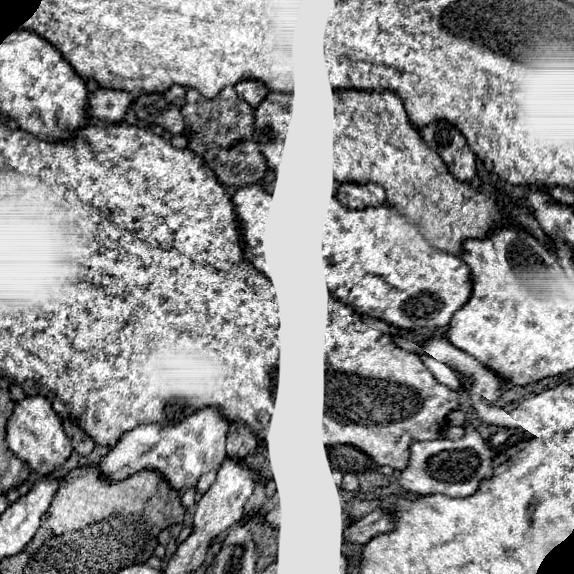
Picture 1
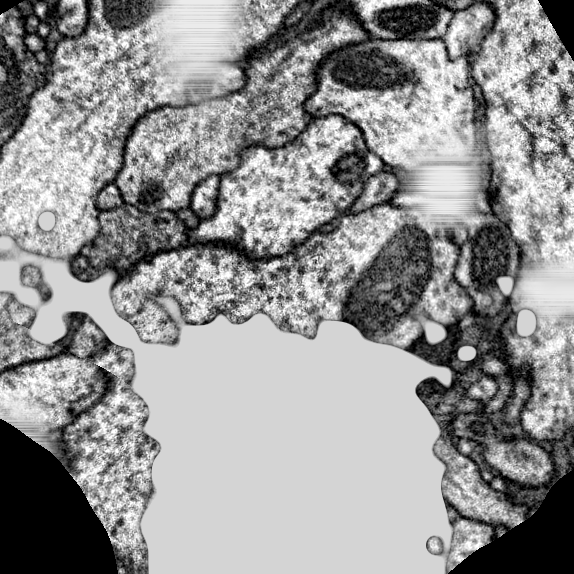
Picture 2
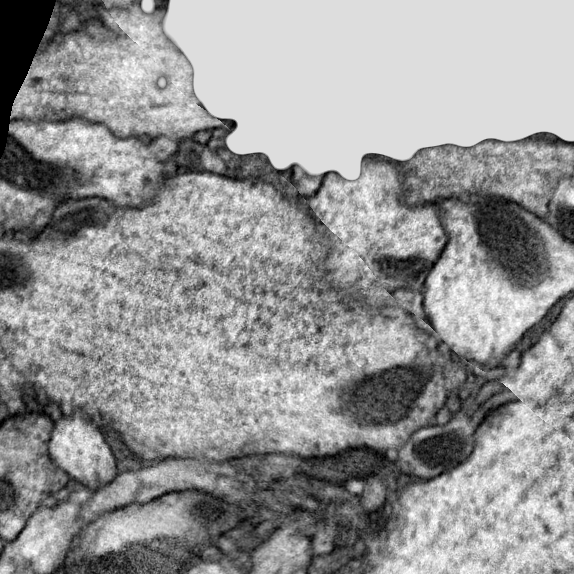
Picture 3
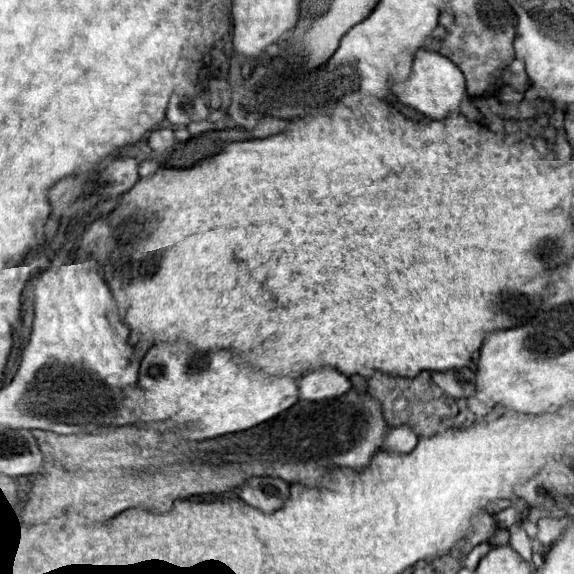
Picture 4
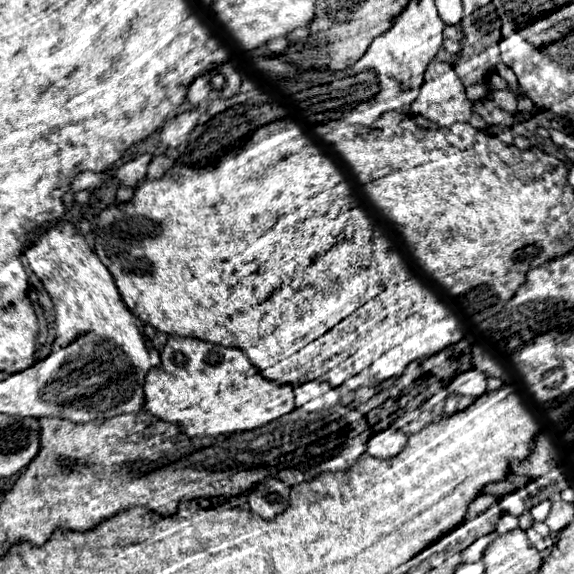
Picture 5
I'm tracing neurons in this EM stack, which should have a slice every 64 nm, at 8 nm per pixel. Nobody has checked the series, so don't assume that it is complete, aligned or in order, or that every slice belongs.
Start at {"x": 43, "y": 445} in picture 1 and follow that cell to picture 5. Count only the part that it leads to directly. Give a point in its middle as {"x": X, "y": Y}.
{"x": 443, "y": 99}

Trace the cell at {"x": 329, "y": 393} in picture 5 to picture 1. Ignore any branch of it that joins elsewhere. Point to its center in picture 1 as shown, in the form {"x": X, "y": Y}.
{"x": 351, "y": 195}

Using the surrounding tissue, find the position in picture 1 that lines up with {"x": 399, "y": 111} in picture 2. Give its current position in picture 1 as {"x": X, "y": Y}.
{"x": 513, "y": 316}

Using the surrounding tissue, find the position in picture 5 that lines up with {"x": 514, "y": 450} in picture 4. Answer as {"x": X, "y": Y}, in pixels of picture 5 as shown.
{"x": 519, "y": 421}

